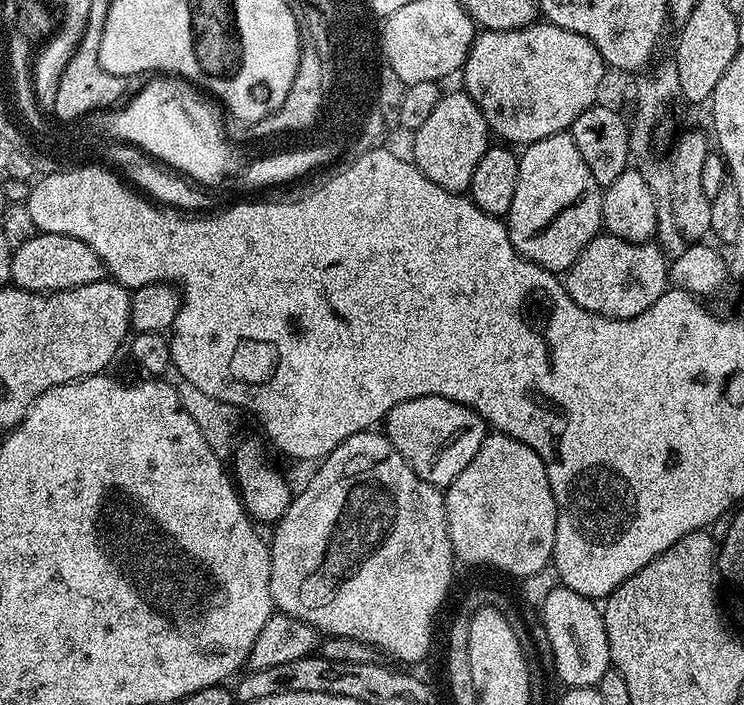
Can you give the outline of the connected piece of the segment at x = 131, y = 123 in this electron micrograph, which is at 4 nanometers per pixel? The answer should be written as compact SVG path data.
M152 78L136 104L111 120L110 125L116 128L116 133L139 140L141 150L152 160L197 185L207 186L211 181L224 178L231 162L229 148L225 147L230 138L226 120L222 112L220 117L219 111L221 109L199 87L187 80Z

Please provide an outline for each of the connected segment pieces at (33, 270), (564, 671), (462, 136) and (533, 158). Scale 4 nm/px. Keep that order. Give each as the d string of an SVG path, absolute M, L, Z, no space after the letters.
M37 231L32 235L36 236L26 237L12 249L11 283L15 287L25 288L27 292L61 292L105 279L106 269L102 258L98 258L98 254L94 254L86 242L66 234Z
M558 586L550 590L542 609L544 632L548 635L548 644L552 647L552 664L556 667L556 676L568 688L590 688L599 685L602 674L606 674L611 665L610 646L606 638L604 613L597 601L587 600L574 590Z
M454 90L454 126L418 126L414 130L416 136L412 140L412 153L410 159L416 165L416 169L430 182L442 186L442 190L447 192L467 193L470 182L474 178L474 169L477 168L478 162L482 162L482 154L490 147L490 129L482 110L463 90Z
M559 132L527 145L519 153L518 190L506 223L510 242L530 262L553 274L567 273L584 247L601 231L601 186L594 182L590 166L582 162L578 146L568 132Z

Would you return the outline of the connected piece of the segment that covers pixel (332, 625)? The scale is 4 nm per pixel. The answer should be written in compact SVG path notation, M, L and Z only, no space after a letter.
M369 430L359 432L342 441L329 456L319 461L316 473L308 480L304 489L297 491L292 497L290 506L282 514L282 518L274 525L276 533L270 536L270 594L272 603L277 613L285 616L293 616L316 629L317 633L325 637L338 637L357 639L375 649L377 653L385 652L393 656L396 661L404 666L416 664L428 656L432 648L432 623L448 596L448 587L452 584L452 564L454 565L454 553L452 543L448 537L448 523L446 522L446 510L444 509L444 492L435 488L430 482L418 478L414 470L394 450L394 446L388 441L387 435L379 431Z

